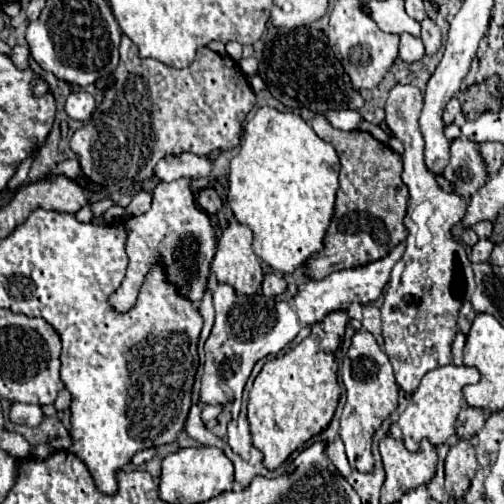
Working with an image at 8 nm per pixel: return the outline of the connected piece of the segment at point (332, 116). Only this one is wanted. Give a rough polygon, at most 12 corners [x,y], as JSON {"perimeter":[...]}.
{"perimeter":[[354,110],[326,112],[340,130],[358,130],[362,116]]}

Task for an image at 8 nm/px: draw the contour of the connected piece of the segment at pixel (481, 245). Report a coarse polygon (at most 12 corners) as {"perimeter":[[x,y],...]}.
{"perimeter":[[482,238],[472,246],[472,262],[488,262],[492,242]]}

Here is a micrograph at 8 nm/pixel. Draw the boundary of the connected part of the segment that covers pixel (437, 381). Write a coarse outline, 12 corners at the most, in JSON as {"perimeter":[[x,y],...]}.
{"perimeter":[[468,366],[430,370],[398,424],[416,452],[454,436],[462,388],[480,372]]}

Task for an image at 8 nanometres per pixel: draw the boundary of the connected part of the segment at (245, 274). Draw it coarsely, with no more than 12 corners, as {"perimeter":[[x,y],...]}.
{"perimeter":[[232,220],[216,238],[212,272],[238,294],[260,292],[252,230]]}

